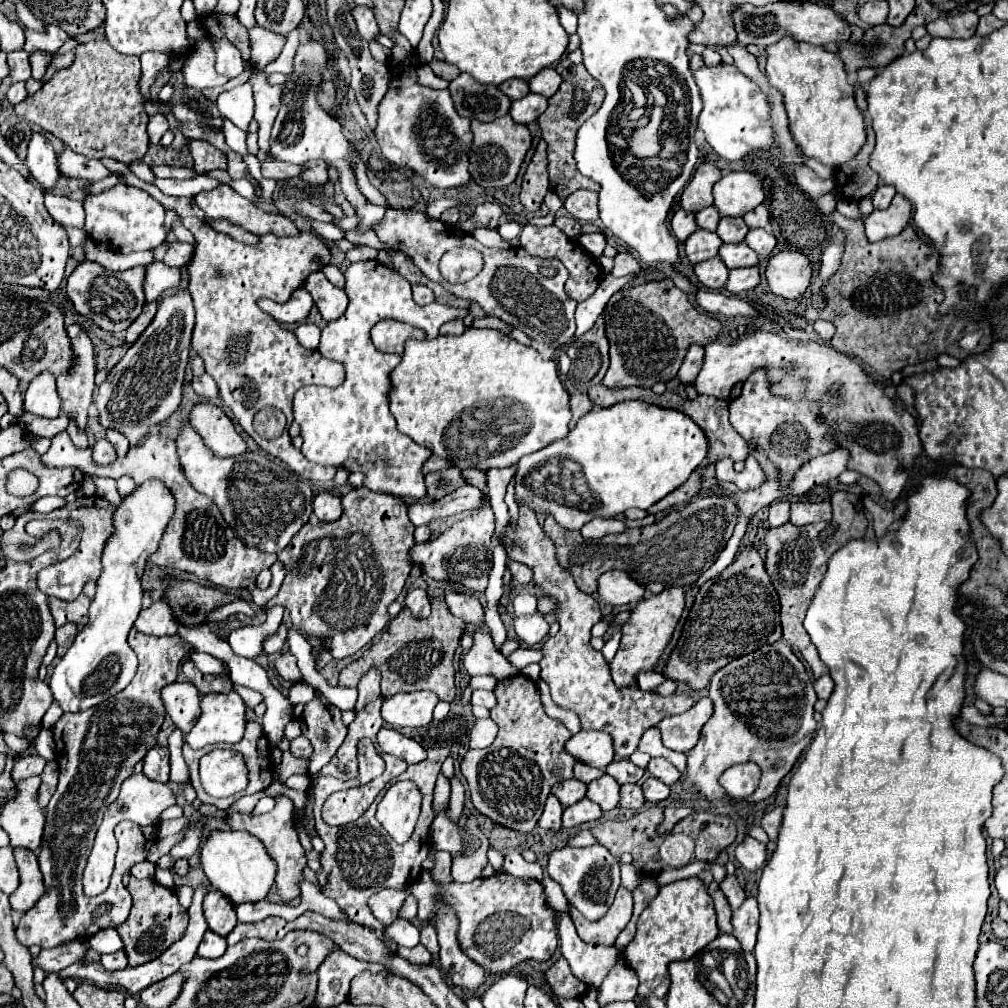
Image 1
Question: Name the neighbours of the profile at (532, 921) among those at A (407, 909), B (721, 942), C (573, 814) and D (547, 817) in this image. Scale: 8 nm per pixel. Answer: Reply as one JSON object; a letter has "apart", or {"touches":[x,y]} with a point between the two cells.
{"A":{"touches":[418,904]},"B":"apart","C":"apart","D":"apart"}

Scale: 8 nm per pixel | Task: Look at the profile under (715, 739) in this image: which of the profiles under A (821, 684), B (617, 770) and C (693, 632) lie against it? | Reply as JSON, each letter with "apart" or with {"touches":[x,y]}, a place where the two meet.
{"A":{"touches":[814,689]},"B":"apart","C":{"touches":[741,656]}}

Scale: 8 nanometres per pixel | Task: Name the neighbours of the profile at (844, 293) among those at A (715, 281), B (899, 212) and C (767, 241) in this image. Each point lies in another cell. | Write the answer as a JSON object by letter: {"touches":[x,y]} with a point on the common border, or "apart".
{"A":"apart","B":{"touches":[882,238]},"C":"apart"}

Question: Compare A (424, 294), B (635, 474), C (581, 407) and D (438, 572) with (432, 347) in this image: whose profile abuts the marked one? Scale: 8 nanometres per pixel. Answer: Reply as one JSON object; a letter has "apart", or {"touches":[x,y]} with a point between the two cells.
{"A":"apart","B":{"touches":[543,448]},"C":{"touches":[569,410]},"D":{"touches":[474,467]}}

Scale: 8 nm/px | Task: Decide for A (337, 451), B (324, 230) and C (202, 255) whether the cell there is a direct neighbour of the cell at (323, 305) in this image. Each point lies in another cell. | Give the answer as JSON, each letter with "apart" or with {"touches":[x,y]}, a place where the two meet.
{"A":{"touches":[345,309]},"B":"apart","C":{"touches":[308,276]}}

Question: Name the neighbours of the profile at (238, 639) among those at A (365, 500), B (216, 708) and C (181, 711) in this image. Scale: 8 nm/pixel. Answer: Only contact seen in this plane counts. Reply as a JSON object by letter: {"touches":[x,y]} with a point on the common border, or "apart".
{"A":{"touches":[280,605]},"B":"apart","C":"apart"}

